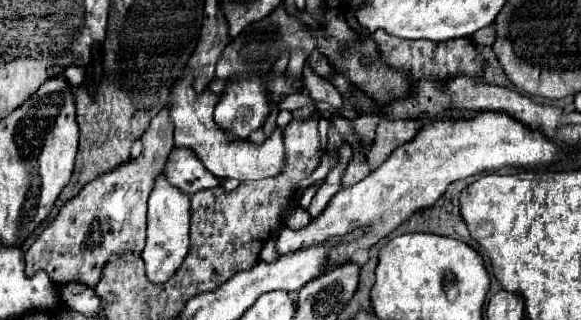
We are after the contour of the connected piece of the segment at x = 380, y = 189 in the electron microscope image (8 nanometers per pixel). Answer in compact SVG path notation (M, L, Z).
M479 112L471 120L441 120L427 124L411 142L399 146L377 170L367 174L357 184L341 188L323 214L309 222L309 226L301 230L283 228L275 238L275 250L279 256L285 256L301 248L317 246L335 236L347 236L349 232L361 228L361 238L355 242L339 242L333 246L333 250L329 250L325 262L325 272L329 272L351 262L351 256L357 248L369 250L381 238L389 236L411 214L433 206L451 182L479 172L499 170L501 166L541 168L559 158L557 150L559 146L545 140L541 132L521 126L521 122L503 112Z

